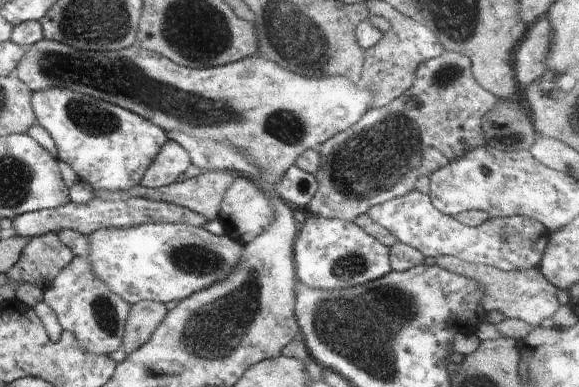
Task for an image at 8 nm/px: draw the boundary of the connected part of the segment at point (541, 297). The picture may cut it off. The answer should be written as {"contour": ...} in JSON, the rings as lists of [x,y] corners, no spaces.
{"contour":[[[451,255],[436,258],[434,265],[447,269],[449,273],[473,279],[481,287],[481,307],[485,312],[501,311],[506,318],[523,320],[535,327],[539,326],[543,319],[555,315],[559,309],[558,289],[547,281],[539,268],[531,269],[531,273],[523,273],[523,271],[505,273],[501,269],[491,269],[489,265],[483,263],[465,262]]]}

